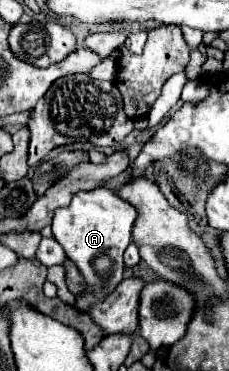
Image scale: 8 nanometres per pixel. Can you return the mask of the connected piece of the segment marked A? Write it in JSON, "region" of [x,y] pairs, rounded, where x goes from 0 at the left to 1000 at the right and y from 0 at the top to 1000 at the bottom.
{"region":[[[441,504],[415,515],[354,515],[319,526],[301,558],[249,563],[223,617],[231,639],[275,660],[293,693],[336,714],[354,741],[380,757],[389,784],[336,801],[328,827],[380,838],[397,817],[424,806],[459,806],[511,763],[537,752],[537,677],[572,655],[572,617],[590,596],[590,558],[555,553],[555,542],[520,536],[485,509]]]}

